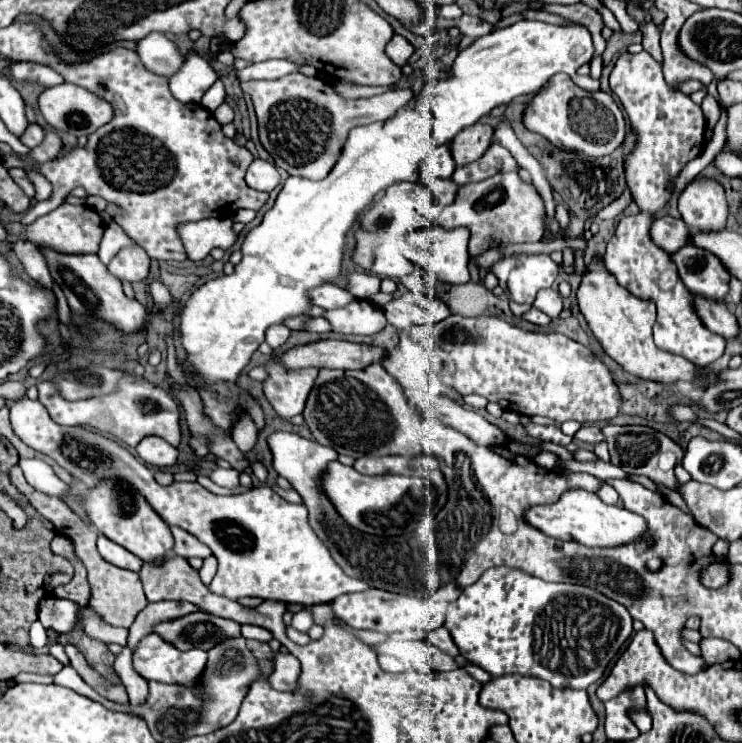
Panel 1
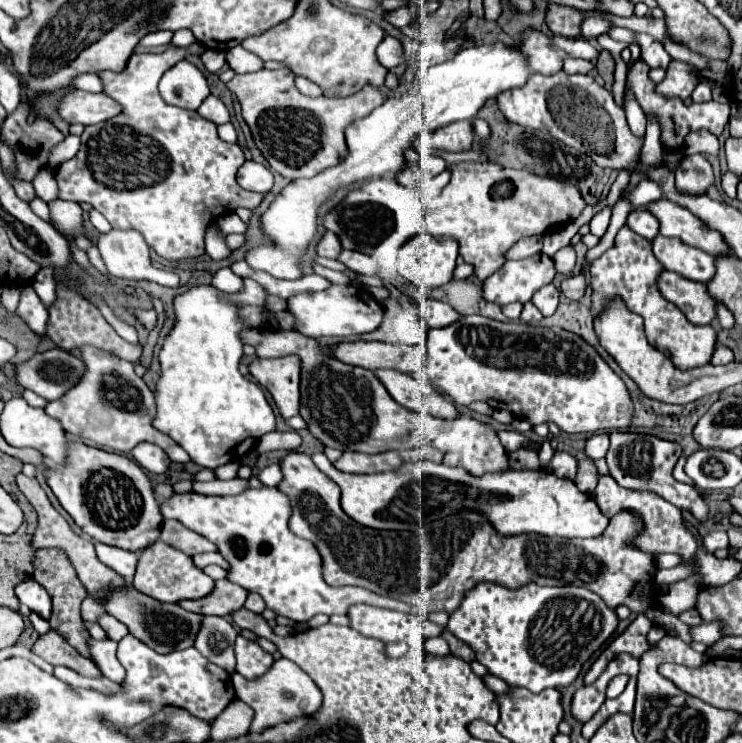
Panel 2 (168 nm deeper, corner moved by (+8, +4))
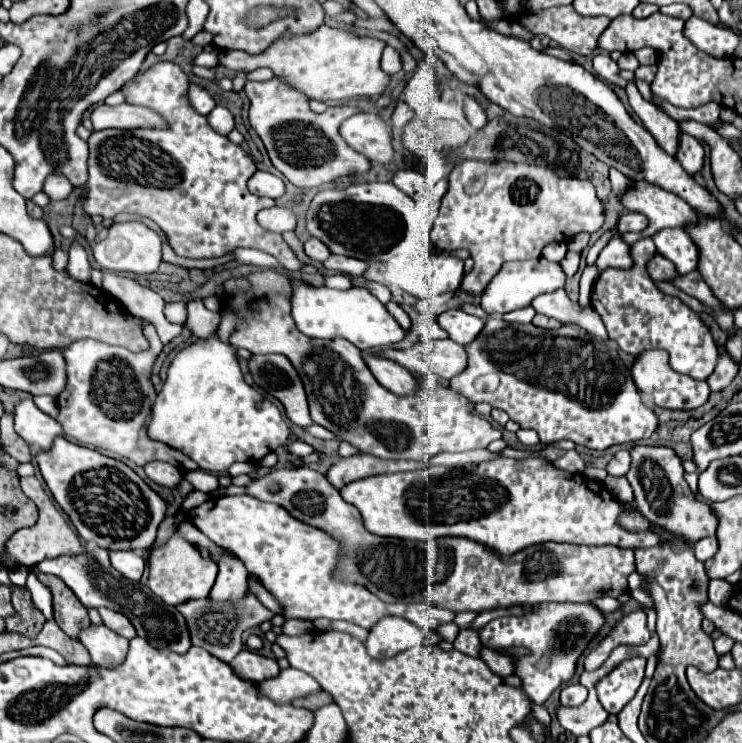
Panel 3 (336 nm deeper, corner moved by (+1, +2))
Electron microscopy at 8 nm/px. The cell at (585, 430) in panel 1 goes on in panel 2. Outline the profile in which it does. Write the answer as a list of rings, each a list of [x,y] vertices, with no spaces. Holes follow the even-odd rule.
[[[595,434],[593,438],[587,440],[585,454],[587,454],[591,460],[605,458],[607,450],[609,450],[609,436],[607,436],[607,434]]]

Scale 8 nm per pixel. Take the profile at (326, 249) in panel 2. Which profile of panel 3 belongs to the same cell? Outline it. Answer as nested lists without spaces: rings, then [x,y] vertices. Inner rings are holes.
[[[310,238],[306,244],[304,244],[304,252],[306,256],[310,256],[312,260],[318,260],[318,262],[324,262],[332,256],[332,252],[326,248],[326,244],[318,238]]]

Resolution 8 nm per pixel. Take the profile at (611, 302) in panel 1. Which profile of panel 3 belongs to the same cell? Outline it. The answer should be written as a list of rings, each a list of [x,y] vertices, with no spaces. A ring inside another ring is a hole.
[[[646,350],[646,352],[638,354],[634,360],[634,366],[632,366],[632,376],[634,376],[634,382],[640,388],[640,392],[652,396],[654,404],[660,408],[692,410],[692,408],[702,406],[710,396],[710,388],[706,382],[674,372],[668,364],[668,354],[664,350]]]

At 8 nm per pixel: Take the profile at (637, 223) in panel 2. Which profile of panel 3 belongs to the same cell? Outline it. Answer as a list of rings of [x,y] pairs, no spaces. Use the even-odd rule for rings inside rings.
[[[628,212],[618,220],[618,232],[642,232],[648,226],[648,218],[638,212]]]

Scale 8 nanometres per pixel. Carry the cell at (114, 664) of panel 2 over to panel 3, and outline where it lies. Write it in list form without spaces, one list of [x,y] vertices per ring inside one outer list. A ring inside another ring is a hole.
[[[88,626],[80,634],[80,642],[90,652],[92,662],[104,668],[120,666],[128,652],[128,640],[106,626]]]

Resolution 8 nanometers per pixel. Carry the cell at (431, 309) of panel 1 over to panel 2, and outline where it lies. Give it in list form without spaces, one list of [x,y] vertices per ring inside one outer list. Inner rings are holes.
[[[429,298],[425,304],[421,304],[419,310],[421,310],[421,316],[425,318],[425,322],[429,324],[429,328],[445,328],[461,318],[461,314],[455,308],[451,308],[447,302],[433,300],[433,298]]]

